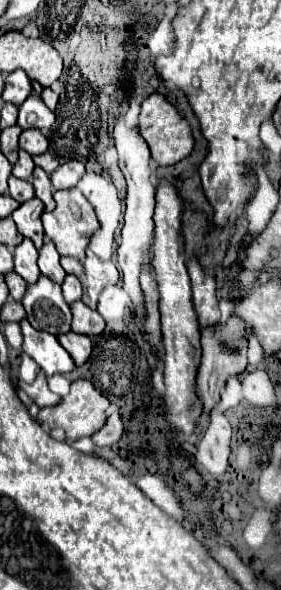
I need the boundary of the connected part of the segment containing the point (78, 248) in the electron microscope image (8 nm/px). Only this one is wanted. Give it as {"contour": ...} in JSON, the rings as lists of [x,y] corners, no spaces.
{"contour":[[[77,187],[55,191],[53,199],[55,199],[57,207],[53,211],[49,211],[49,213],[43,213],[43,217],[41,217],[43,219],[43,227],[45,227],[45,235],[49,239],[53,239],[59,255],[77,257],[79,261],[83,261],[85,249],[89,245],[89,239],[99,229],[99,221],[95,217],[95,211],[93,211],[91,203],[83,197],[83,193]]]}

